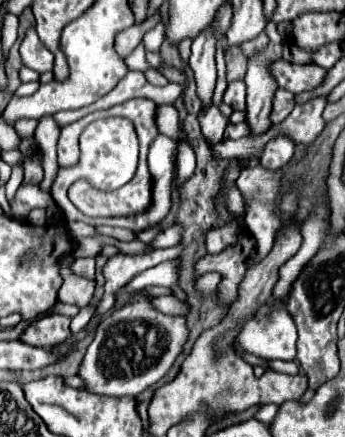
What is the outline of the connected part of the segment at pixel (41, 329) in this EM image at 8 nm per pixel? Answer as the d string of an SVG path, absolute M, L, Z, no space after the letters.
M50 315L38 319L34 325L30 325L22 335L20 341L34 345L34 347L44 347L44 349L54 349L56 345L64 343L66 339L72 337L70 331L70 317L62 315Z

